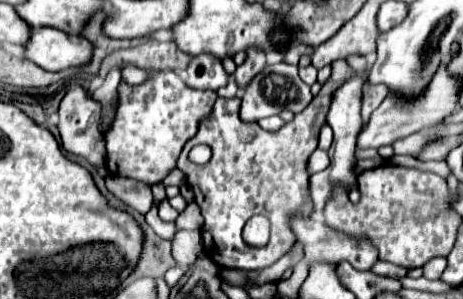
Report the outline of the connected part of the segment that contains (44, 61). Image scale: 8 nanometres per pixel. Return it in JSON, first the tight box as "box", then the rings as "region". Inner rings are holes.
{"box":[24,28,92,72],"region":[[[36,28],[30,30],[24,56],[44,70],[58,72],[88,62],[92,44],[78,34],[66,34],[56,28]]]}

